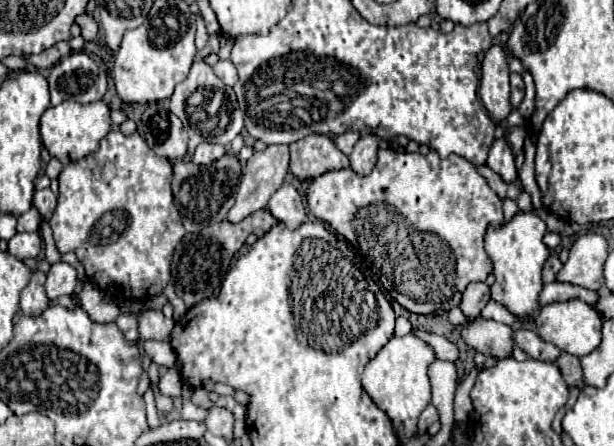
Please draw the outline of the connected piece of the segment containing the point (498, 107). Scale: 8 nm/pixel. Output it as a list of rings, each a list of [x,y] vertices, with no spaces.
[[[491,46],[483,58],[483,76],[479,84],[479,96],[485,104],[489,116],[501,122],[511,112],[509,102],[509,66],[507,54],[501,46]]]

